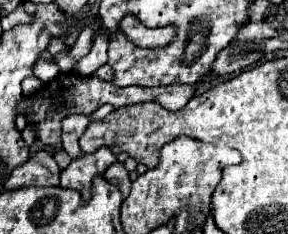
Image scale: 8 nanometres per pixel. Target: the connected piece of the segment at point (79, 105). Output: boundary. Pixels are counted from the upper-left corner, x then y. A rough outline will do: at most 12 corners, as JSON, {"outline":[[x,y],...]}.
{"outline":[[60,72],[18,104],[36,138],[62,150],[62,118],[102,104],[182,110],[198,84],[140,90]]}

